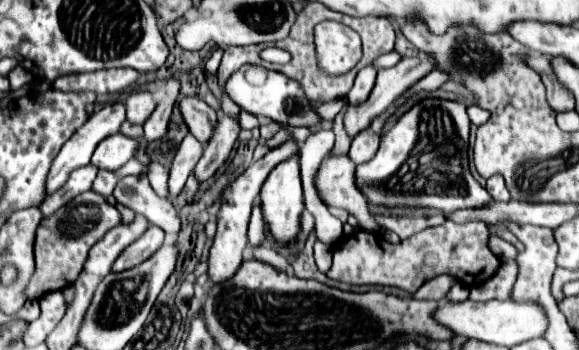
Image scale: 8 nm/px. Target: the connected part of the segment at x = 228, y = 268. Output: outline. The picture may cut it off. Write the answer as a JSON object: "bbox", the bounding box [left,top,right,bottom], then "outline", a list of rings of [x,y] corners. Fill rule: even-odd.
{"bbox":[206,140,298,290],"outline":[[[290,140],[290,142],[286,142],[286,144],[278,146],[278,148],[272,148],[264,158],[254,162],[240,178],[236,178],[234,182],[230,182],[226,186],[224,196],[222,196],[222,208],[218,212],[218,232],[214,236],[214,242],[212,242],[212,248],[210,248],[210,256],[208,256],[208,286],[206,286],[206,290],[212,288],[214,284],[230,280],[236,274],[236,270],[240,268],[240,264],[244,260],[244,248],[248,244],[246,230],[248,230],[252,202],[258,196],[260,186],[264,184],[264,180],[268,178],[272,168],[278,166],[280,162],[296,156],[296,154],[298,154],[298,144],[294,140]]]}

